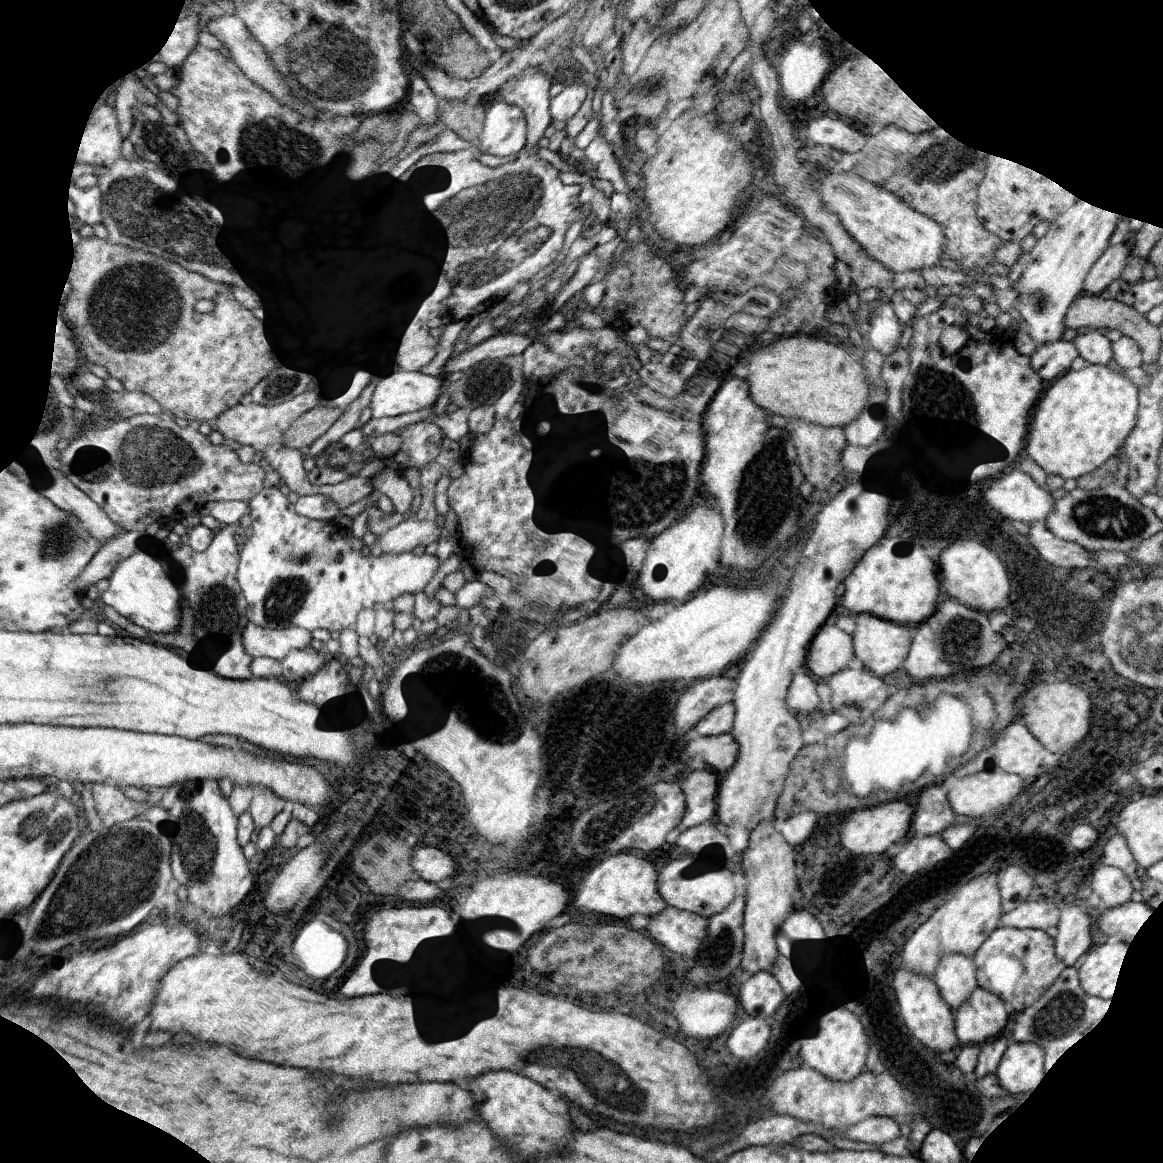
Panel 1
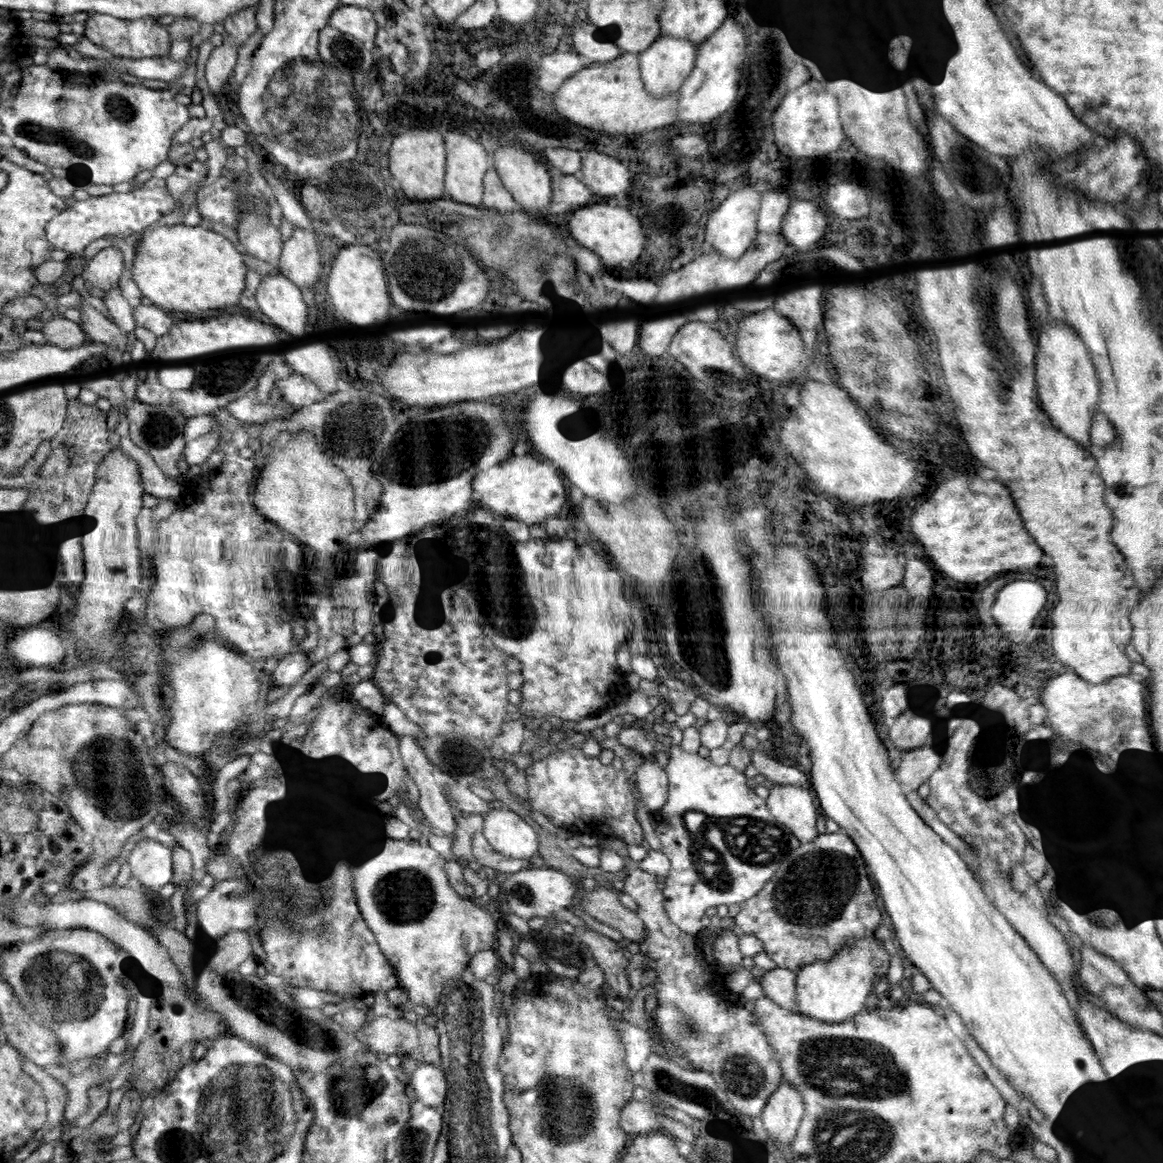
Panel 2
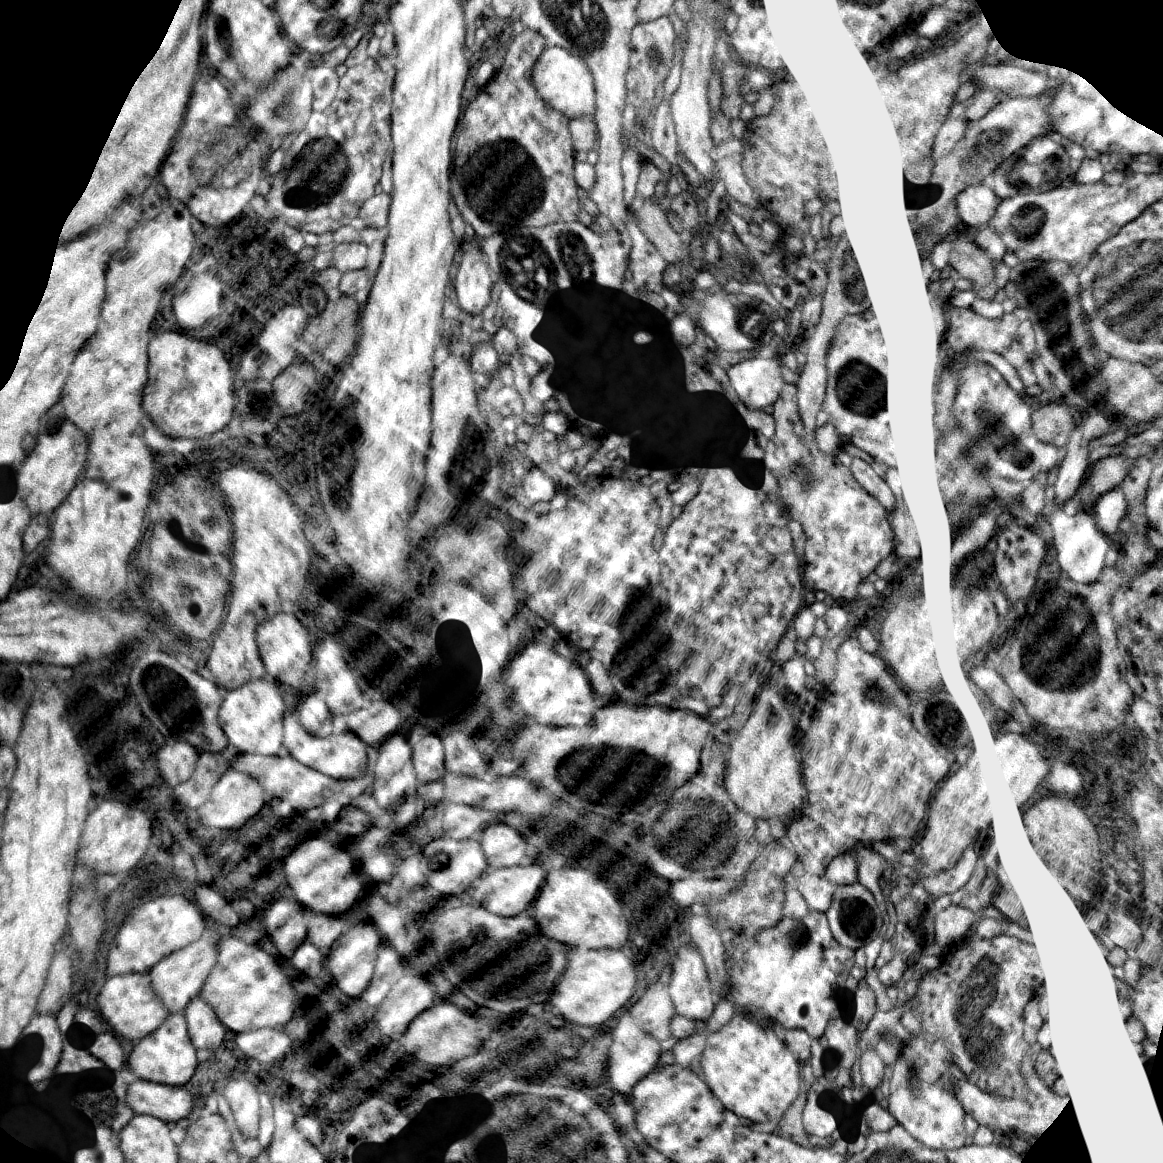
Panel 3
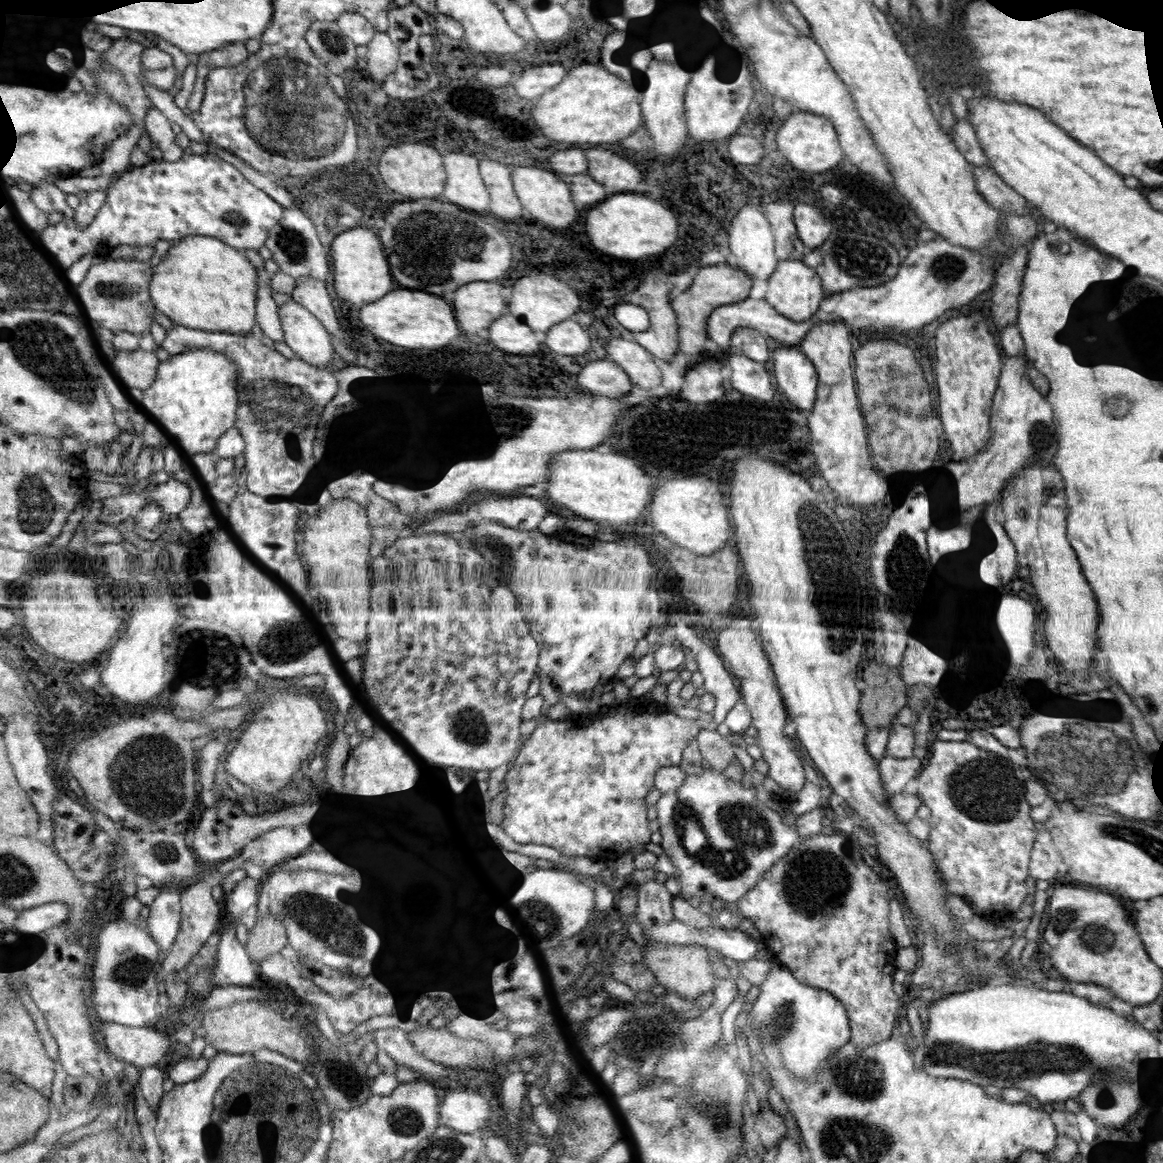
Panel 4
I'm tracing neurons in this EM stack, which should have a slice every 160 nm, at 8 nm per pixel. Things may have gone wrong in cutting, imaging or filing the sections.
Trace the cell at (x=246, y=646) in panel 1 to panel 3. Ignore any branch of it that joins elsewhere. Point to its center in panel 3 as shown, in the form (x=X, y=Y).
(x=473, y=281)

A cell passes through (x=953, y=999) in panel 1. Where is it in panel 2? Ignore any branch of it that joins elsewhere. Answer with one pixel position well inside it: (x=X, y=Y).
(x=665, y=64)

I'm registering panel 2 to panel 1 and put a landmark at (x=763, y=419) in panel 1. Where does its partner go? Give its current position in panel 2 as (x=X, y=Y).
(x=356, y=494)

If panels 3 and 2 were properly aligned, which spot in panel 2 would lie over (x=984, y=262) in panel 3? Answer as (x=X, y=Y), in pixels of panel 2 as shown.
(x=402, y=1044)

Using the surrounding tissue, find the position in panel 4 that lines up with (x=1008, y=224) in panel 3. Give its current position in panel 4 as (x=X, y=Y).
(x=410, y=1104)

